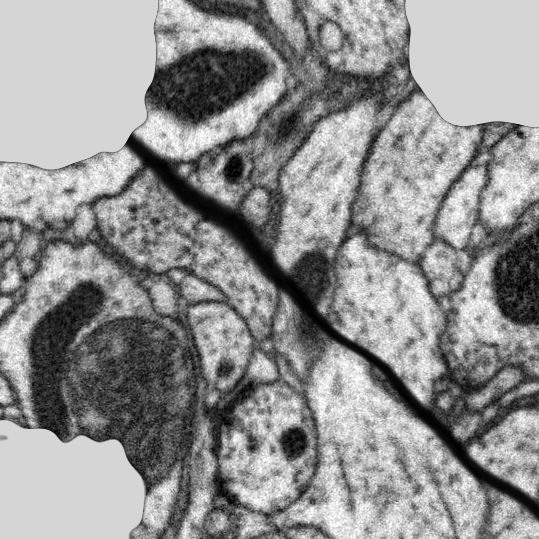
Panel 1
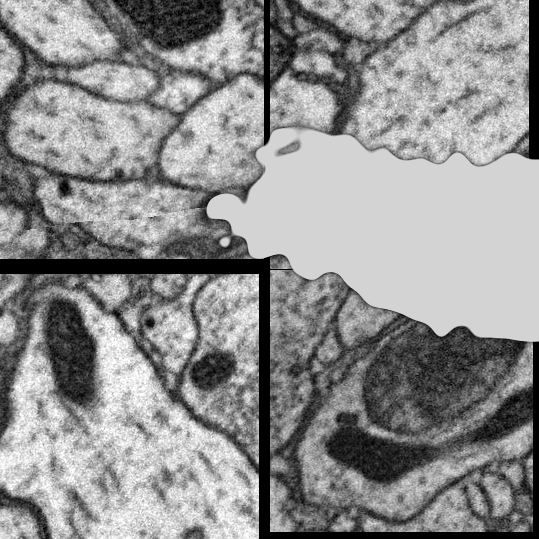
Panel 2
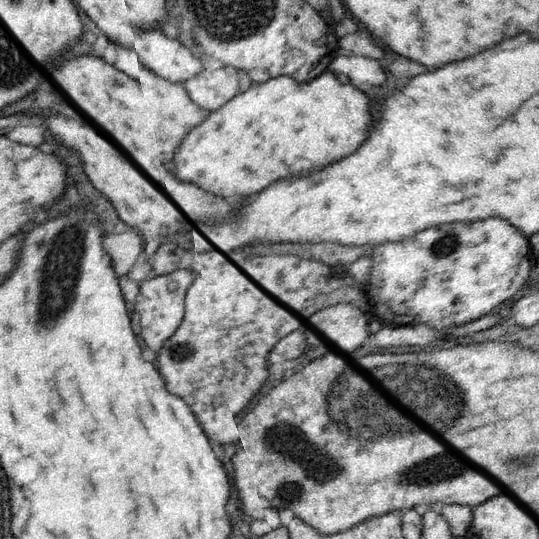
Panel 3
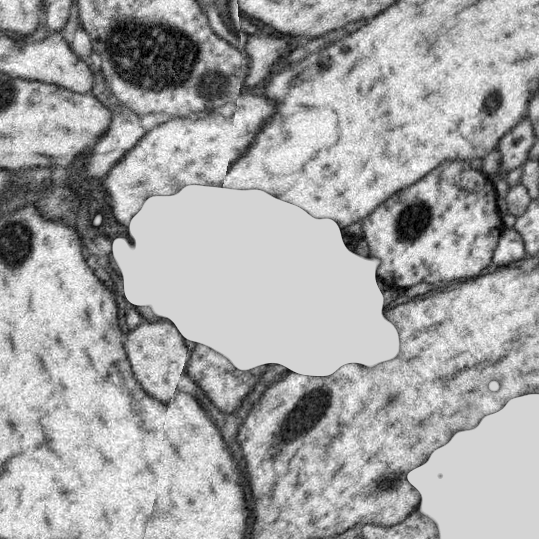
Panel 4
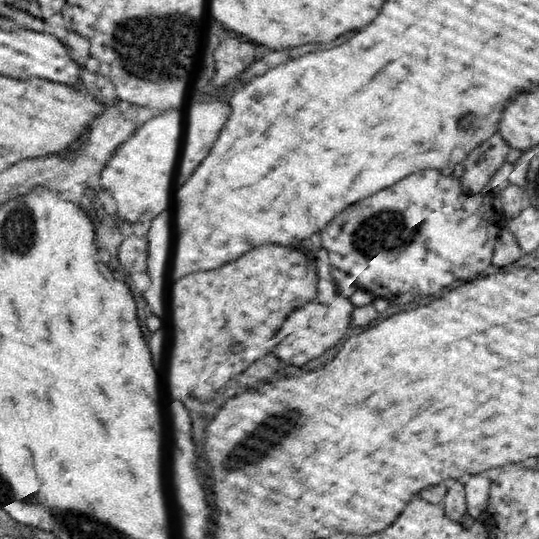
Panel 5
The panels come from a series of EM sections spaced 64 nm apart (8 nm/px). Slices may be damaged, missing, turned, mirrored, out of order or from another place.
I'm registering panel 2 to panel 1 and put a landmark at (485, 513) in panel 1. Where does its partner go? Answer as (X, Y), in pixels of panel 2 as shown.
(447, 13)

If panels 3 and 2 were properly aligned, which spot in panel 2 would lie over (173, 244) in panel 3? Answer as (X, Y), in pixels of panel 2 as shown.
(166, 248)

